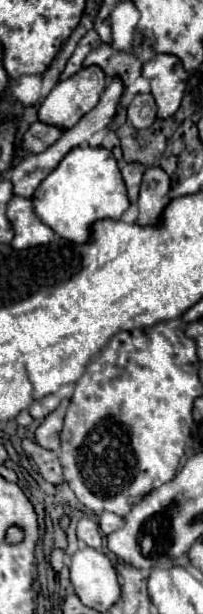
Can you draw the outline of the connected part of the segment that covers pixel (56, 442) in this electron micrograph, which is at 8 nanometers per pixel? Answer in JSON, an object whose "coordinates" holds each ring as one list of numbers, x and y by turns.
{"coordinates":[[64,399,56,411,52,411,34,431,36,435,36,443,44,449,50,451,58,451,60,447,60,431,62,431,62,421,64,421,64,413,68,409,68,399]]}

